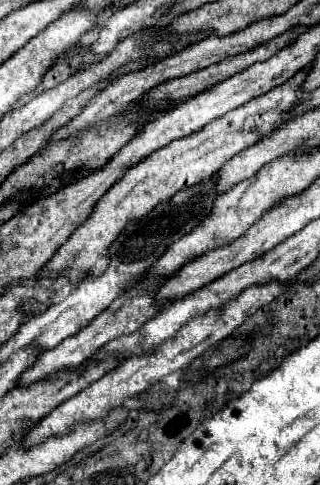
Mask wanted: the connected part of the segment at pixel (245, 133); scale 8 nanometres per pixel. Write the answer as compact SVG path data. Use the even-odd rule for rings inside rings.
M297 72L291 80L277 86L275 90L231 110L223 118L217 118L211 124L207 124L203 130L199 130L187 138L181 138L179 142L171 142L163 150L157 150L155 154L147 156L143 162L135 164L97 202L95 210L91 212L87 222L83 222L83 226L79 226L79 230L75 230L75 234L69 238L69 242L65 242L55 252L51 262L47 262L47 266L43 266L43 270L39 270L35 282L43 284L47 278L63 276L63 278L69 278L71 288L77 288L81 284L81 280L85 280L89 276L101 276L111 262L109 248L117 240L117 236L125 230L127 224L137 222L139 218L147 216L159 202L169 200L179 190L209 180L219 170L219 166L223 166L229 158L233 158L235 154L239 154L241 150L245 150L247 146L257 142L257 138L261 138L263 134L269 134L273 130L273 126L277 126L279 122L285 122L287 118L281 120L281 118L275 118L275 114L279 114L279 110L287 110L287 106L291 106L291 102L297 102L299 98L303 98L303 94L299 94L299 90L297 90L297 84L301 80L303 80L303 74ZM71 270L81 270L83 278L81 280L71 278L69 276Z

